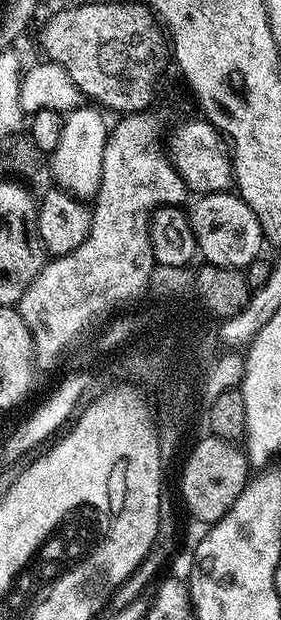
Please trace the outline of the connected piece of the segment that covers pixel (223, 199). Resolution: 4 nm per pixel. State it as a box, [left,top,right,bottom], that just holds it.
[188,190,265,270]

